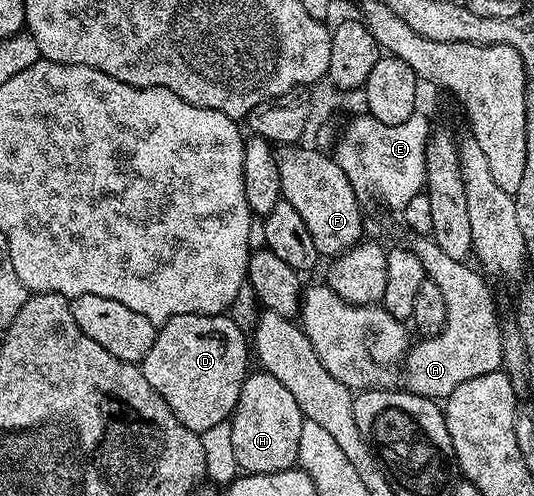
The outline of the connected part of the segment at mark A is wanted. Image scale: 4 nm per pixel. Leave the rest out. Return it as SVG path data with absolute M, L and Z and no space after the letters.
M415 235L410 239L409 247L417 259L421 259L427 280L437 283L445 299L445 327L436 337L427 337L420 345L412 344L408 348L401 366L401 381L407 384L404 385L406 392L432 399L445 399L468 379L500 372L503 363L503 330L500 322L495 322L495 301L487 286L488 278L474 264L445 255L445 251L441 251L441 247L437 247L430 236Z

